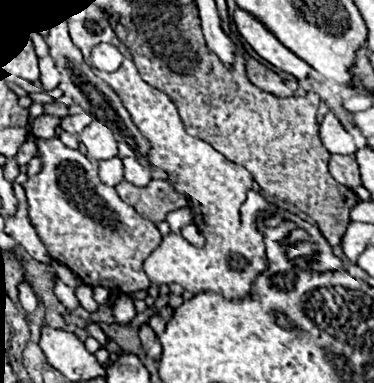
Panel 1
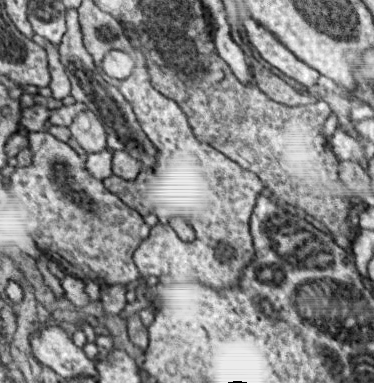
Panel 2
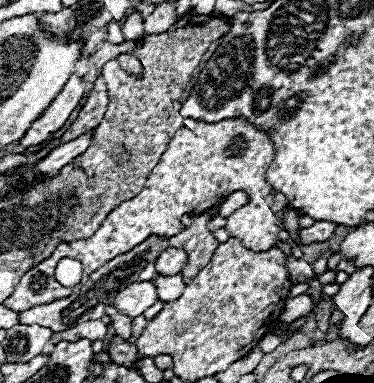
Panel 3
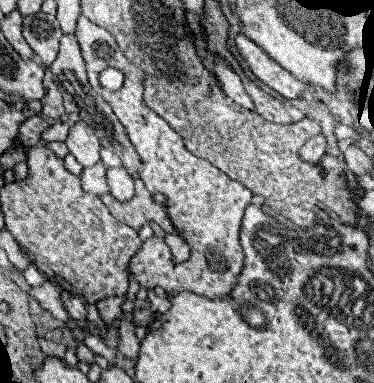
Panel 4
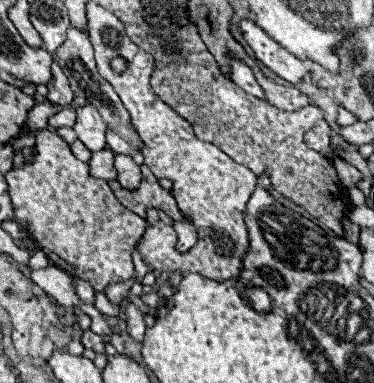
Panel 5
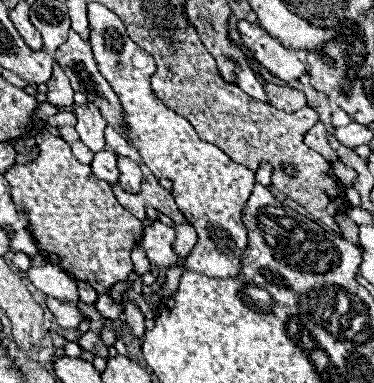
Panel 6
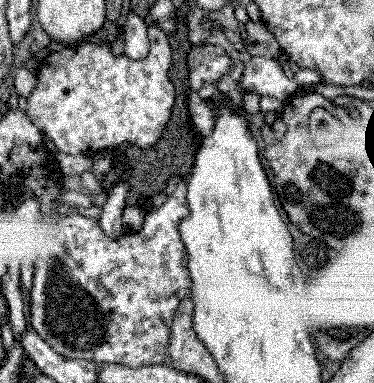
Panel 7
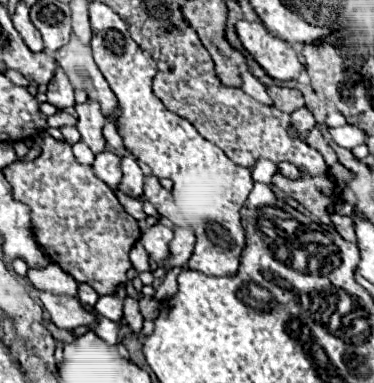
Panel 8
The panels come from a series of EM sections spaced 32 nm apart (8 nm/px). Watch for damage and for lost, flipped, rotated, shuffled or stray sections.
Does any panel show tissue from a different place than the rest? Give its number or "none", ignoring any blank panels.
7

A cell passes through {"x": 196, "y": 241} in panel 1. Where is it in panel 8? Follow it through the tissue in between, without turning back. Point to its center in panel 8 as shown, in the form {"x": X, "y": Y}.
{"x": 182, "y": 246}

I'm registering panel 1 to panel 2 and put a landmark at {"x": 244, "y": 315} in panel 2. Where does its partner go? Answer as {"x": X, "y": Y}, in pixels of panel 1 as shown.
{"x": 255, "y": 322}

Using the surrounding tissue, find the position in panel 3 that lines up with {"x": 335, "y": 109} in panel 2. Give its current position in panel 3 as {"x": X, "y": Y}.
{"x": 109, "y": 53}

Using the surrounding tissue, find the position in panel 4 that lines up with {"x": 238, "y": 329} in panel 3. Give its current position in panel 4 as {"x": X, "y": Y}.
{"x": 50, "y": 248}

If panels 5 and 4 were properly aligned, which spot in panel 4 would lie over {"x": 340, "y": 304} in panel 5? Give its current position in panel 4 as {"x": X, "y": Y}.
{"x": 347, "y": 289}

